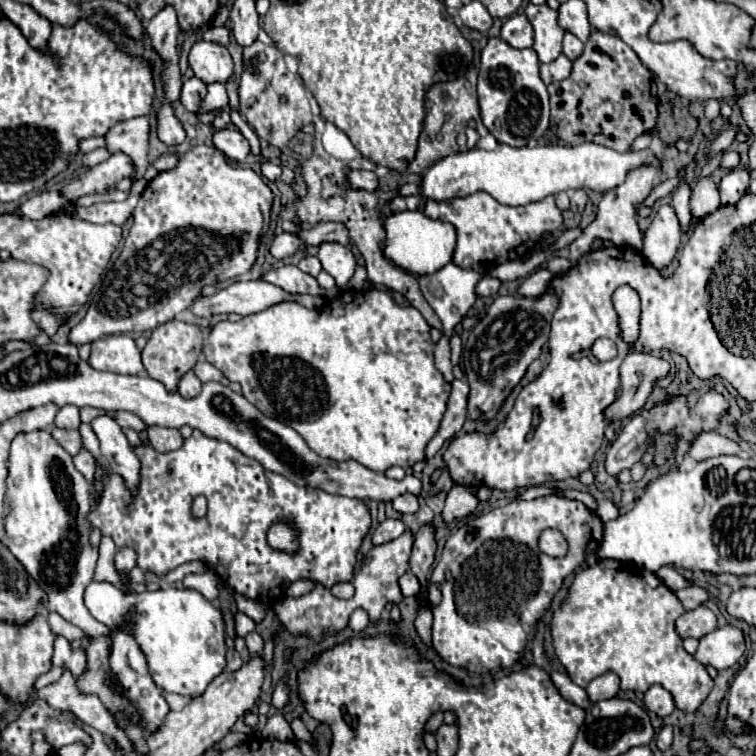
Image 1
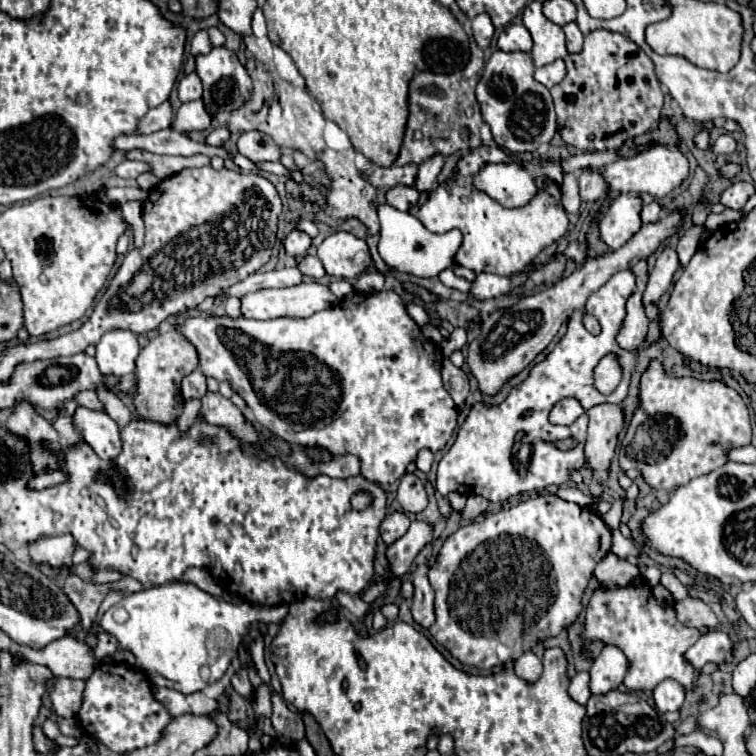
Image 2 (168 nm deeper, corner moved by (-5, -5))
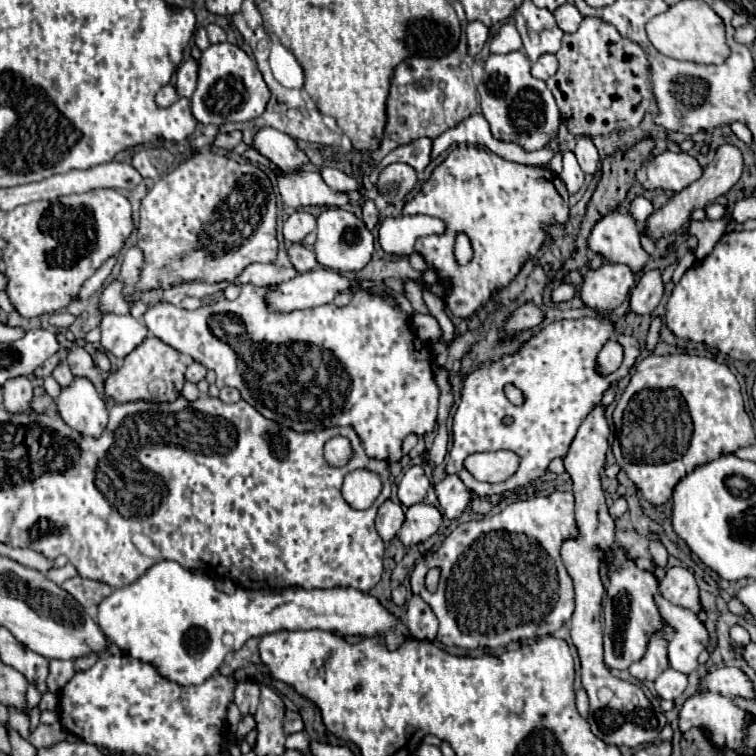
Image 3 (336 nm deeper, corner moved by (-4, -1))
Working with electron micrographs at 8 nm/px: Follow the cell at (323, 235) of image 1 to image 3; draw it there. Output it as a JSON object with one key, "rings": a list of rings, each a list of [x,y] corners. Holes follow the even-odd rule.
{"rings":[[[368,199],[364,205],[362,205],[362,221],[366,223],[368,229],[374,229],[374,225],[378,223],[378,207],[372,199]]]}

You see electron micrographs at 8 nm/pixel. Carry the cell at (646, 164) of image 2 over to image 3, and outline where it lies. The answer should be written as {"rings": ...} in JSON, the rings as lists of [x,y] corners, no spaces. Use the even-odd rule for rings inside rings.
{"rings":[[[664,151],[662,155],[654,157],[652,163],[646,165],[646,189],[666,189],[666,191],[682,191],[690,183],[702,177],[704,167],[690,157],[688,153],[672,153]]]}

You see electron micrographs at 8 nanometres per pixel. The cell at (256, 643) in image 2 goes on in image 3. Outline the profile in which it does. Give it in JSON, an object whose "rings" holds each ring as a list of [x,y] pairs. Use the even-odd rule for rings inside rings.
{"rings":[[[286,713],[286,717],[284,717],[284,729],[286,729],[286,735],[302,731],[304,723],[302,723],[300,713]]]}

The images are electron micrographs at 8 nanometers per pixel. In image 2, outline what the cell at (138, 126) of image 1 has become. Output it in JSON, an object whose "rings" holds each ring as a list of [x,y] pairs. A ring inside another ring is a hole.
{"rings":[[[165,101],[163,105],[151,109],[137,125],[137,133],[139,135],[151,135],[155,131],[161,131],[161,129],[167,129],[171,127],[171,105],[169,101]]]}

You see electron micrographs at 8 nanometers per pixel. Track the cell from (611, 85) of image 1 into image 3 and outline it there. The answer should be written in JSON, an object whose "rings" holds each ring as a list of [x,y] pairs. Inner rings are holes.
{"rings":[[[584,17],[574,33],[564,33],[562,47],[556,53],[558,71],[546,81],[560,107],[562,121],[572,135],[608,135],[636,127],[648,105],[654,101],[650,93],[650,65],[640,45],[620,37],[614,25]]]}

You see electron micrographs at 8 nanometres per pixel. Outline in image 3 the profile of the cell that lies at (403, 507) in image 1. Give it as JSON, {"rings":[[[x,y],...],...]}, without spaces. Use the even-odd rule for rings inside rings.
{"rings":[[[412,465],[402,481],[398,483],[398,497],[400,497],[400,503],[404,507],[410,507],[410,505],[416,505],[416,503],[422,503],[424,497],[426,497],[426,491],[428,491],[430,483],[424,475],[424,469],[420,465]]]}

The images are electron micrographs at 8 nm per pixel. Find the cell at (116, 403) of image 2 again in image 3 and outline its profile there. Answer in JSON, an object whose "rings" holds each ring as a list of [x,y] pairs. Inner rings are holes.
{"rings":[[[56,333],[56,339],[60,343],[62,349],[66,349],[66,361],[68,361],[68,367],[74,375],[84,375],[84,377],[90,377],[90,381],[96,385],[96,389],[102,393],[102,381],[98,379],[98,373],[96,373],[96,367],[94,367],[94,361],[92,357],[82,349],[78,347],[76,343],[68,341],[64,337],[64,333]]]}

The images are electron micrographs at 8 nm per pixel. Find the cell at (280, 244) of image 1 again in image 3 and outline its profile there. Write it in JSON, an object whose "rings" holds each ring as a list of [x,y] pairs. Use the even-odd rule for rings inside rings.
{"rings":[[[296,211],[284,221],[284,239],[302,243],[302,239],[316,229],[316,217],[306,211]]]}

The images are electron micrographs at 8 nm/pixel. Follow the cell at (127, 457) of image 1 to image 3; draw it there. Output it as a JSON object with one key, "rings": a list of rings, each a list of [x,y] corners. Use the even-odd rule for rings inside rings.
{"rings":[[[74,377],[68,387],[62,387],[56,405],[60,417],[78,433],[90,437],[102,435],[108,421],[108,411],[102,395],[90,379]]]}

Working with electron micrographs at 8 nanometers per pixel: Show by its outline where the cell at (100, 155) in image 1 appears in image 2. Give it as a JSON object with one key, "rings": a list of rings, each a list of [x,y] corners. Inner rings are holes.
{"rings":[[[133,149],[129,153],[125,153],[125,159],[137,159],[137,161],[145,161],[147,165],[151,165],[151,171],[159,177],[171,177],[175,173],[179,173],[185,167],[203,167],[209,163],[207,155],[193,155],[193,157],[167,157],[167,155],[155,155],[143,149]]]}

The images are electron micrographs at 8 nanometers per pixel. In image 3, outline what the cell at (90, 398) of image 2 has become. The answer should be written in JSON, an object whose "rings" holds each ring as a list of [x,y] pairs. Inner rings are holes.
{"rings":[[[60,361],[56,367],[54,367],[54,371],[52,371],[52,377],[62,385],[62,387],[66,387],[66,385],[70,385],[70,381],[74,379],[74,375],[70,373],[70,369],[68,369],[68,365],[66,365],[66,361]]]}

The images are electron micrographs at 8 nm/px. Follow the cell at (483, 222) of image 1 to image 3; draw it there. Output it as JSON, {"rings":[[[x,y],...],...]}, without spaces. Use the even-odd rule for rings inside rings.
{"rings":[[[458,145],[432,171],[430,179],[422,185],[416,197],[402,207],[402,215],[430,215],[446,223],[446,231],[442,235],[418,238],[414,249],[416,253],[424,257],[430,269],[436,269],[438,279],[448,285],[448,297],[444,297],[444,303],[452,311],[452,315],[460,319],[468,319],[482,305],[486,305],[486,301],[490,299],[494,291],[508,287],[516,279],[516,275],[520,273],[526,261],[536,257],[550,227],[554,223],[564,223],[568,219],[568,191],[564,183],[558,179],[558,175],[550,169],[512,163],[494,153],[488,153],[486,149]],[[456,233],[466,233],[472,239],[474,259],[464,267],[456,263],[454,253],[452,253]]]}

